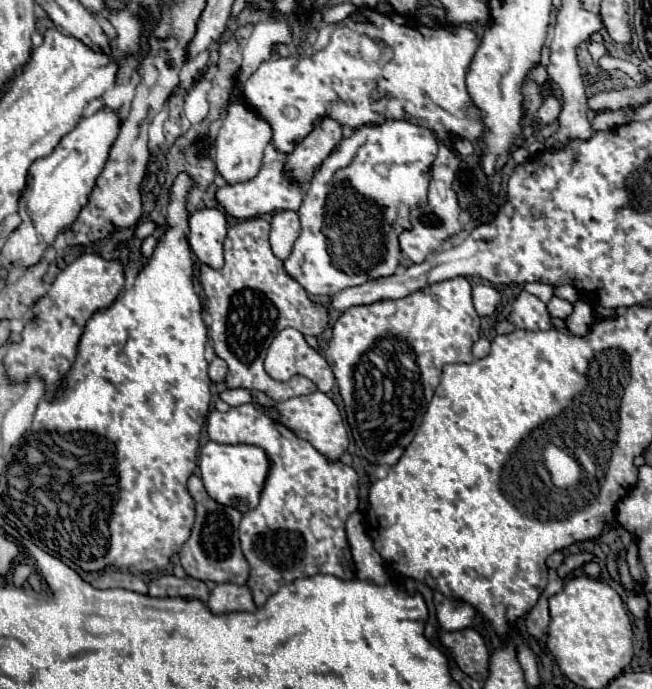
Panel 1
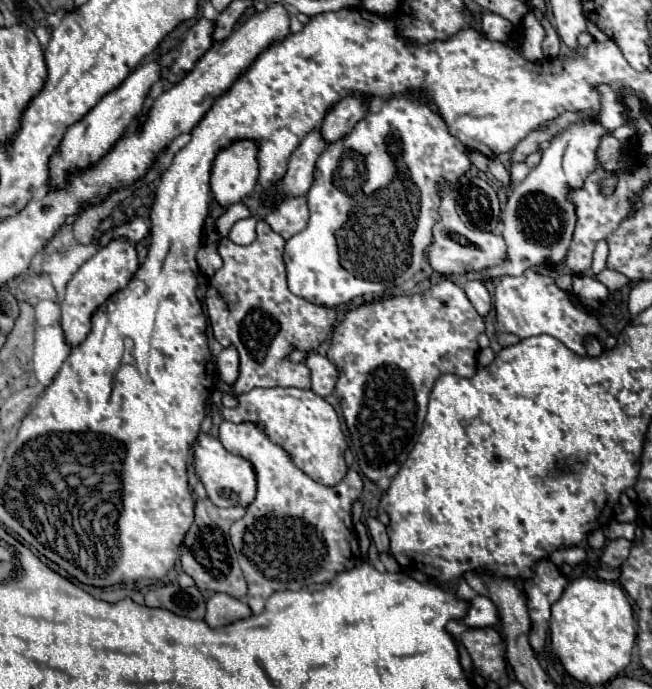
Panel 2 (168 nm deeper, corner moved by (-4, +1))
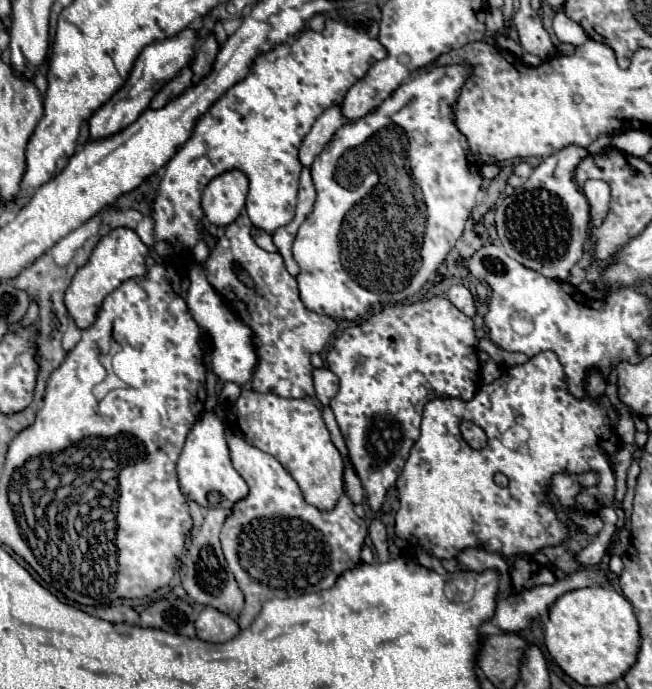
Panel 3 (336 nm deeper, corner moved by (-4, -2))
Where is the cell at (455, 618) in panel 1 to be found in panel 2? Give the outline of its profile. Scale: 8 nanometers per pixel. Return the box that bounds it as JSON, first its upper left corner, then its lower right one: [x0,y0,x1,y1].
[462,597,500,627]

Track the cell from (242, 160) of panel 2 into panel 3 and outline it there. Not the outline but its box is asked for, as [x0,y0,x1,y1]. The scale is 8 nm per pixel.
[202,170,248,226]

